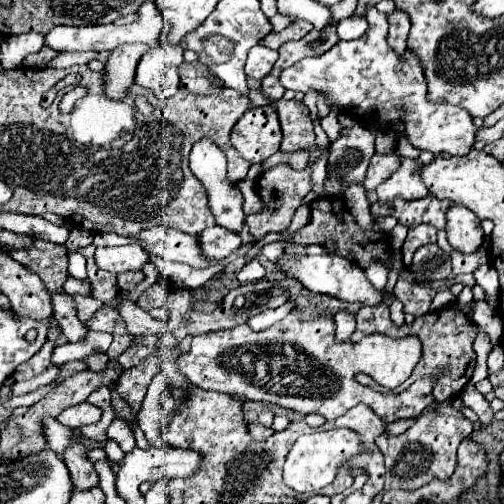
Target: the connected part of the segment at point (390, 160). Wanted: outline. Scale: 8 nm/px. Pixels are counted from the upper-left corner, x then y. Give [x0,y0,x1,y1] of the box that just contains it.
[364,151,400,189]

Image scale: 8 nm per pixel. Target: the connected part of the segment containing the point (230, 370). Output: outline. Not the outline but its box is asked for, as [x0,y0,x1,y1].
[178,313,440,423]

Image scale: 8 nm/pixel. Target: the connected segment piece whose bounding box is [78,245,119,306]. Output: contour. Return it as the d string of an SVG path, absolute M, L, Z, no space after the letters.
M94 245L80 247L78 251L86 257L87 274L92 283L93 297L108 306L119 290L116 275L98 268L94 260Z

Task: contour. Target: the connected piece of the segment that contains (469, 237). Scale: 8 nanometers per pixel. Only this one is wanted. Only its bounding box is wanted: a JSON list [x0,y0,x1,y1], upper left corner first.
[446,205,484,253]

